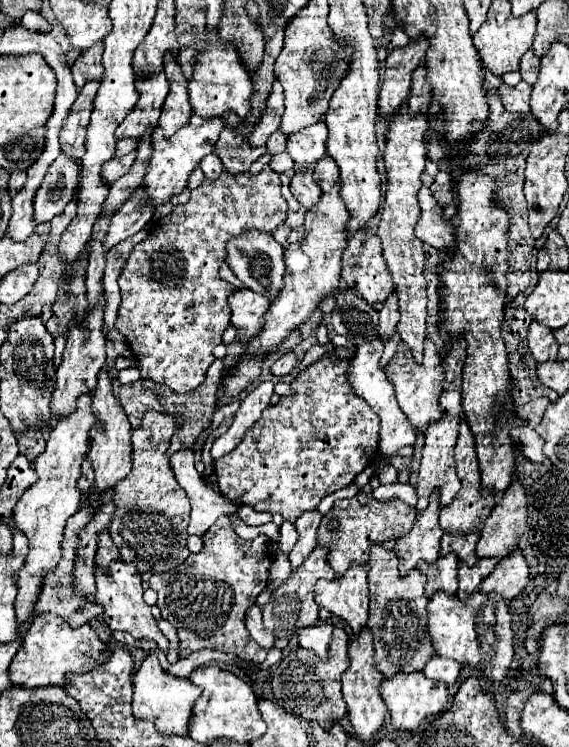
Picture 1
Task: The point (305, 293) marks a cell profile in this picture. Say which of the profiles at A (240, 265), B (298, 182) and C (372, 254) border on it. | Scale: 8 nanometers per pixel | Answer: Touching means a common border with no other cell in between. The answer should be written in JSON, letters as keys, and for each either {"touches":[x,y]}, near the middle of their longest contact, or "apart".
{"A":{"touches":[283,275]},"B":{"touches":[318,187]},"C":{"touches":[341,260]}}

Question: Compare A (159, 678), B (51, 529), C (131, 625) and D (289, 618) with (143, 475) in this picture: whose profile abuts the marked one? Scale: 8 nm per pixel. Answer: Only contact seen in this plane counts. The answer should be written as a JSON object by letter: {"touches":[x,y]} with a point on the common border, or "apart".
{"A":"apart","B":"apart","C":{"touches":[132,563]},"D":"apart"}

